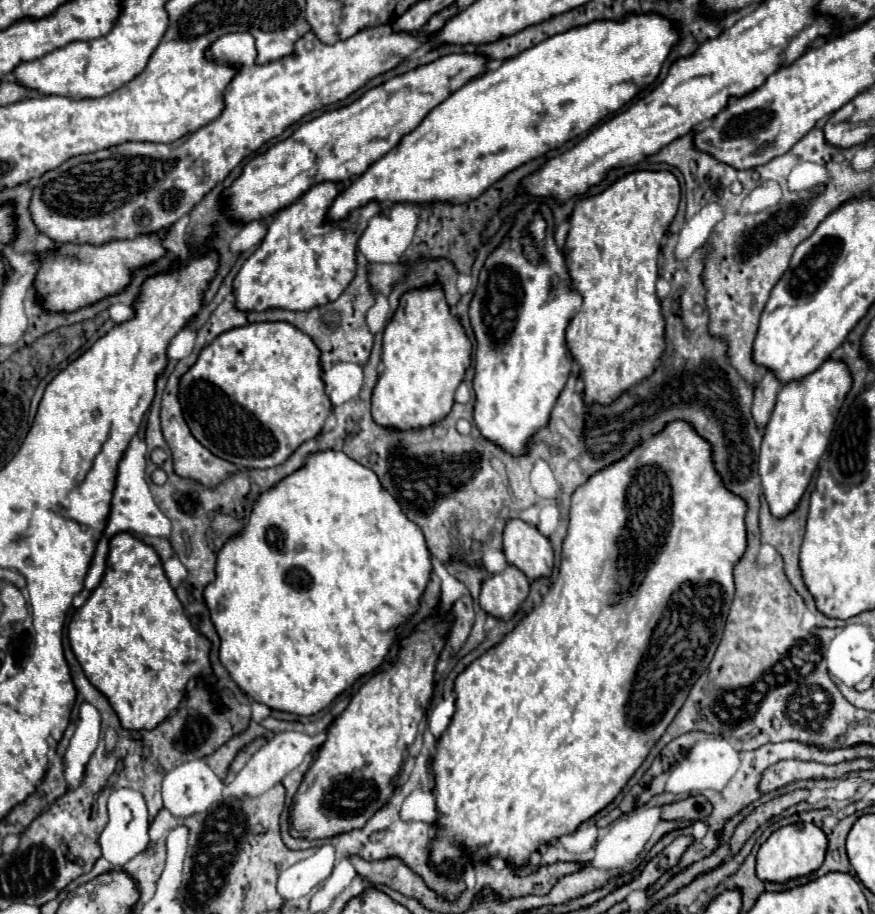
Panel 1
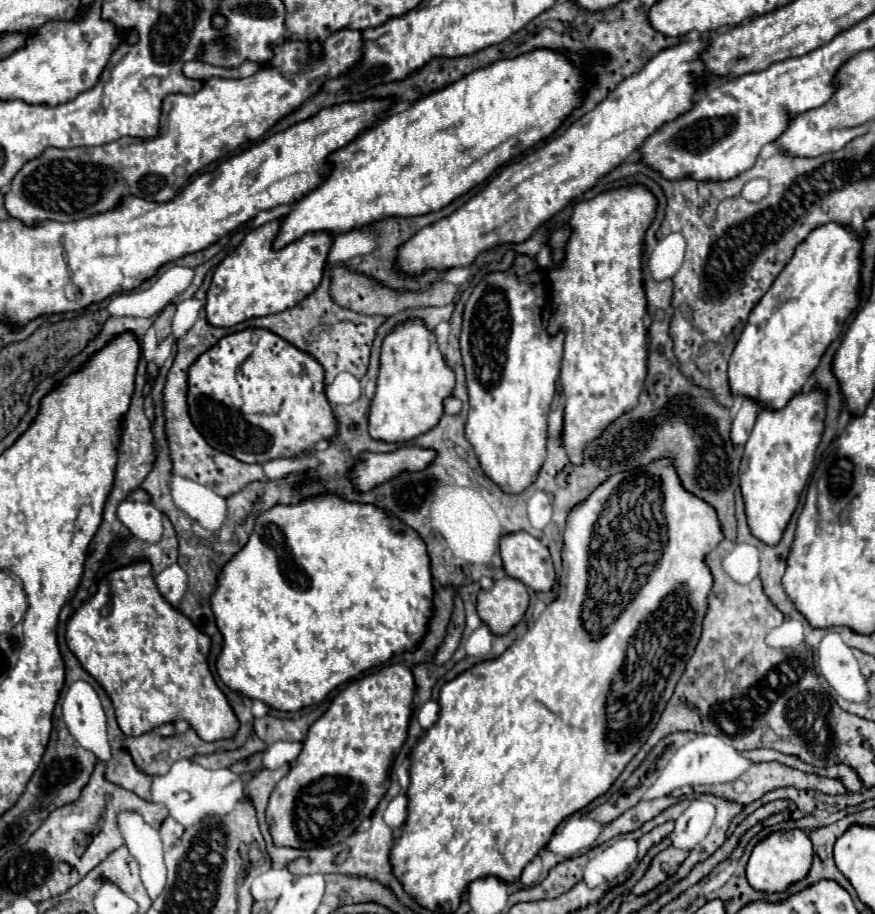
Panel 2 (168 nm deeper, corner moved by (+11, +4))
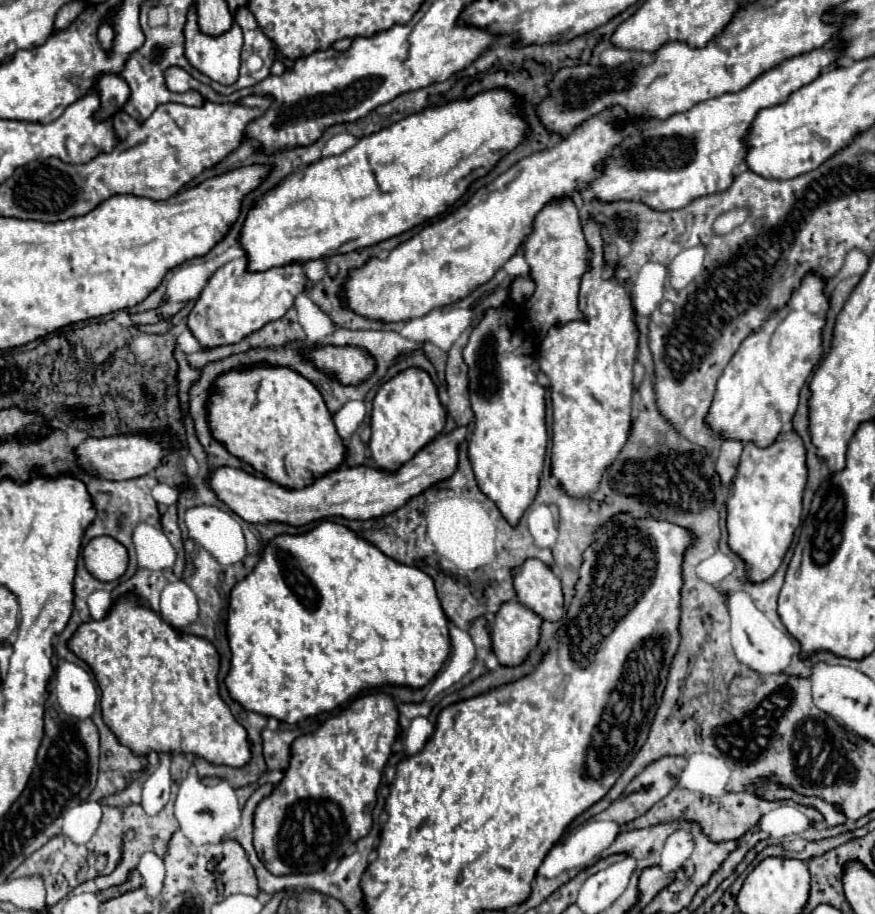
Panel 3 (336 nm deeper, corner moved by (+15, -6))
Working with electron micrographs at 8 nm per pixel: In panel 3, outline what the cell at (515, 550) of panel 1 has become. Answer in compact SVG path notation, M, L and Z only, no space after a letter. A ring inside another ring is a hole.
M527 558L511 570L513 588L521 604L545 620L561 620L565 614L561 582L555 572L537 558Z

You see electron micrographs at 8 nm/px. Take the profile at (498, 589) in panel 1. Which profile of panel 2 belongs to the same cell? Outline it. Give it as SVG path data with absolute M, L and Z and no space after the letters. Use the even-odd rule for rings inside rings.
M503 578L491 590L481 590L477 598L477 612L489 630L497 636L507 634L519 624L529 608L529 588L513 578Z

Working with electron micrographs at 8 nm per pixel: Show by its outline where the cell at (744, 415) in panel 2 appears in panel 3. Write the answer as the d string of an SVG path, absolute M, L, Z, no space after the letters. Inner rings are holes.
M727 438L721 446L721 454L717 458L717 474L721 476L721 482L725 486L729 486L735 476L741 450L743 450L743 442L737 438Z

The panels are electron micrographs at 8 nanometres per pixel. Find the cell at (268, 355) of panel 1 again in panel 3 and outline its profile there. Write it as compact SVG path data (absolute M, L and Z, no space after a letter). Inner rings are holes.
M259 362L253 366L223 372L213 380L205 406L213 438L217 438L217 442L221 442L221 446L225 446L229 454L239 458L241 462L251 464L257 472L261 472L269 480L279 482L281 486L303 488L315 478L339 468L345 460L343 440L337 434L321 392L307 378L301 378L301 374L289 370L287 366L271 366L267 362Z

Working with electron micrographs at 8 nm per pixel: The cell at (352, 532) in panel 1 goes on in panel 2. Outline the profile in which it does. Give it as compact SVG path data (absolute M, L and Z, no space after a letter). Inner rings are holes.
M335 494L317 496L311 500L305 500L297 506L275 506L269 512L263 512L257 522L255 530L245 544L245 548L235 554L225 568L219 574L217 580L217 592L213 594L213 614L215 622L223 634L223 650L217 660L217 672L225 686L229 686L235 692L241 692L243 696L251 700L261 700L269 704L275 710L283 712L295 712L311 704L319 704L331 690L337 686L355 680L361 672L367 672L369 668L385 664L391 656L401 652L415 652L421 644L421 640L427 634L429 620L435 614L433 606L433 578L429 568L429 554L425 548L425 542L415 534L409 532L409 528L401 528L397 520L389 520L381 508L373 508L369 504L357 504L357 502L345 502Z

